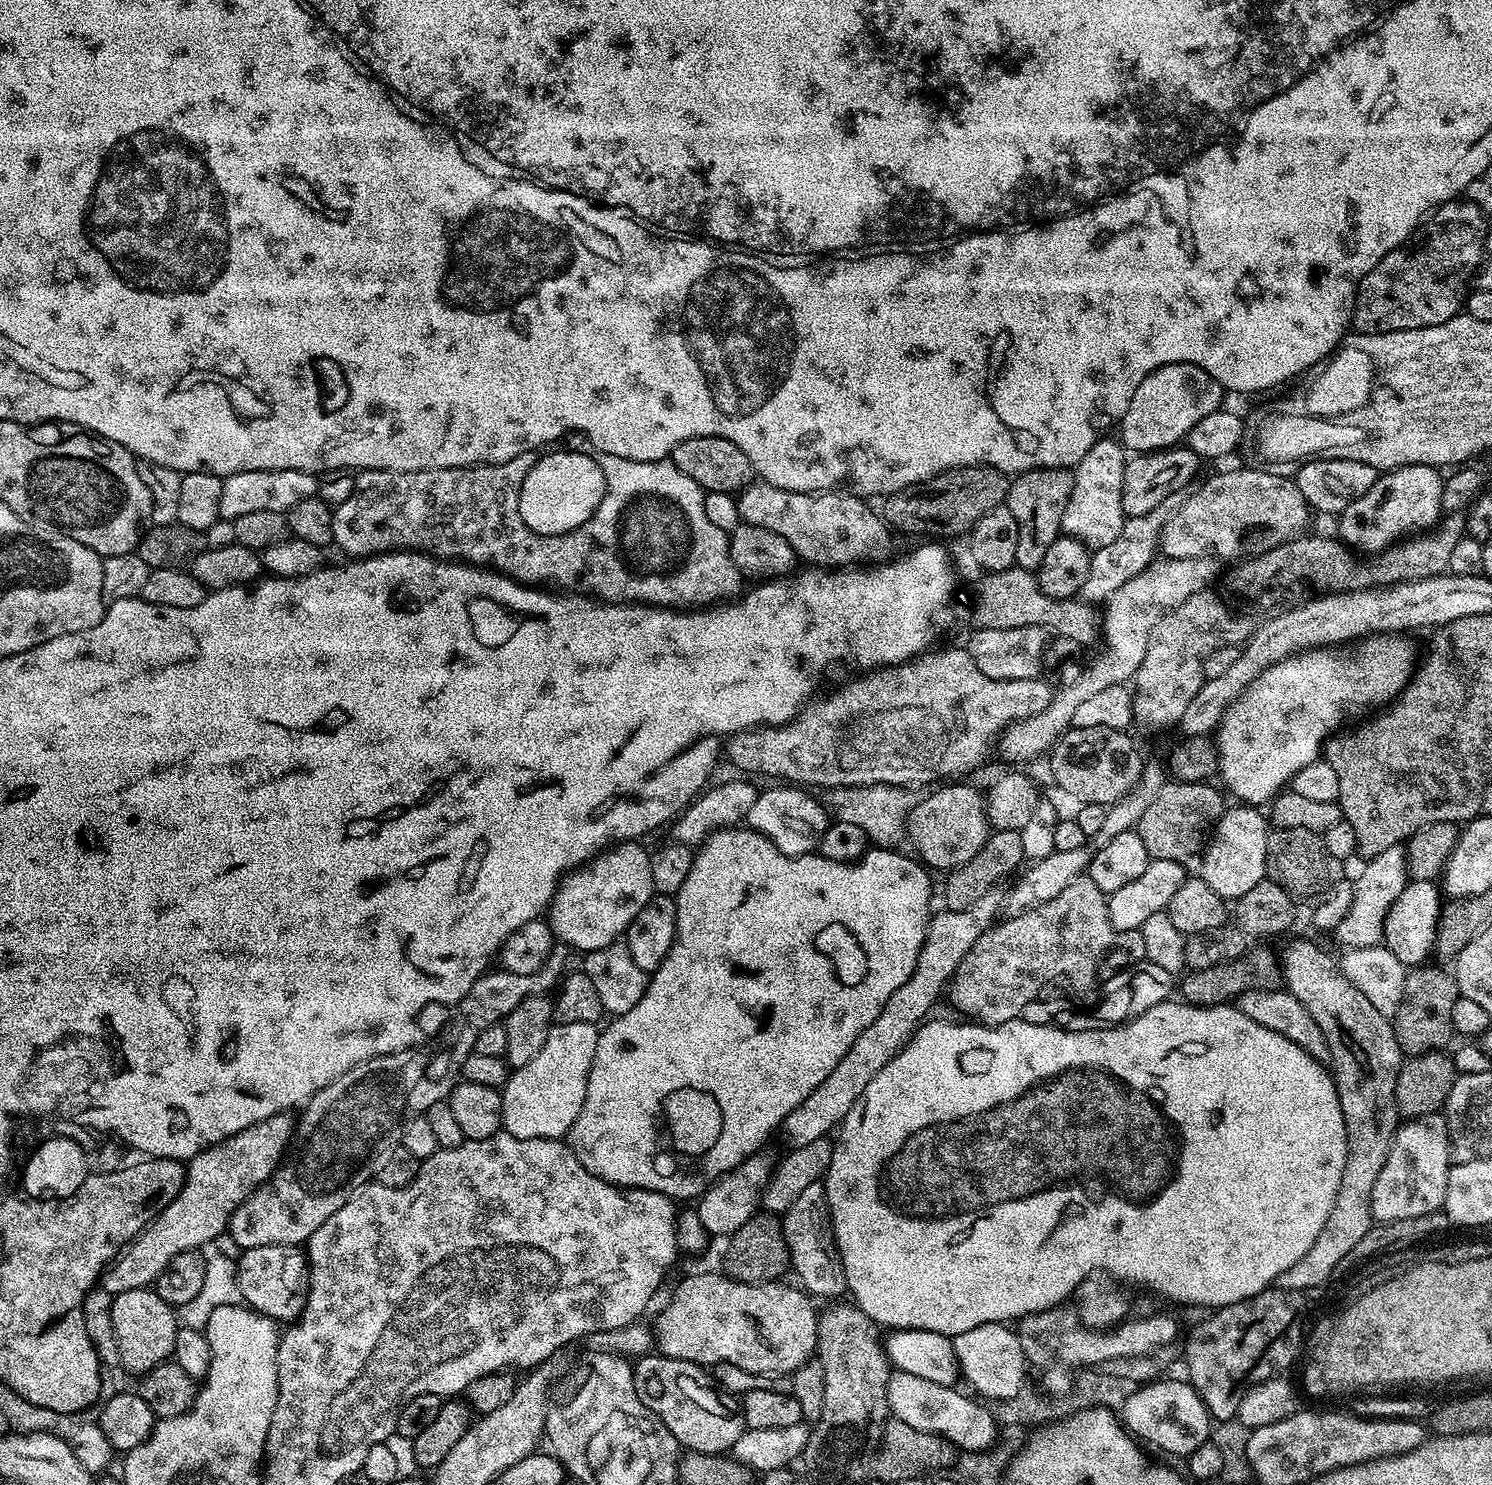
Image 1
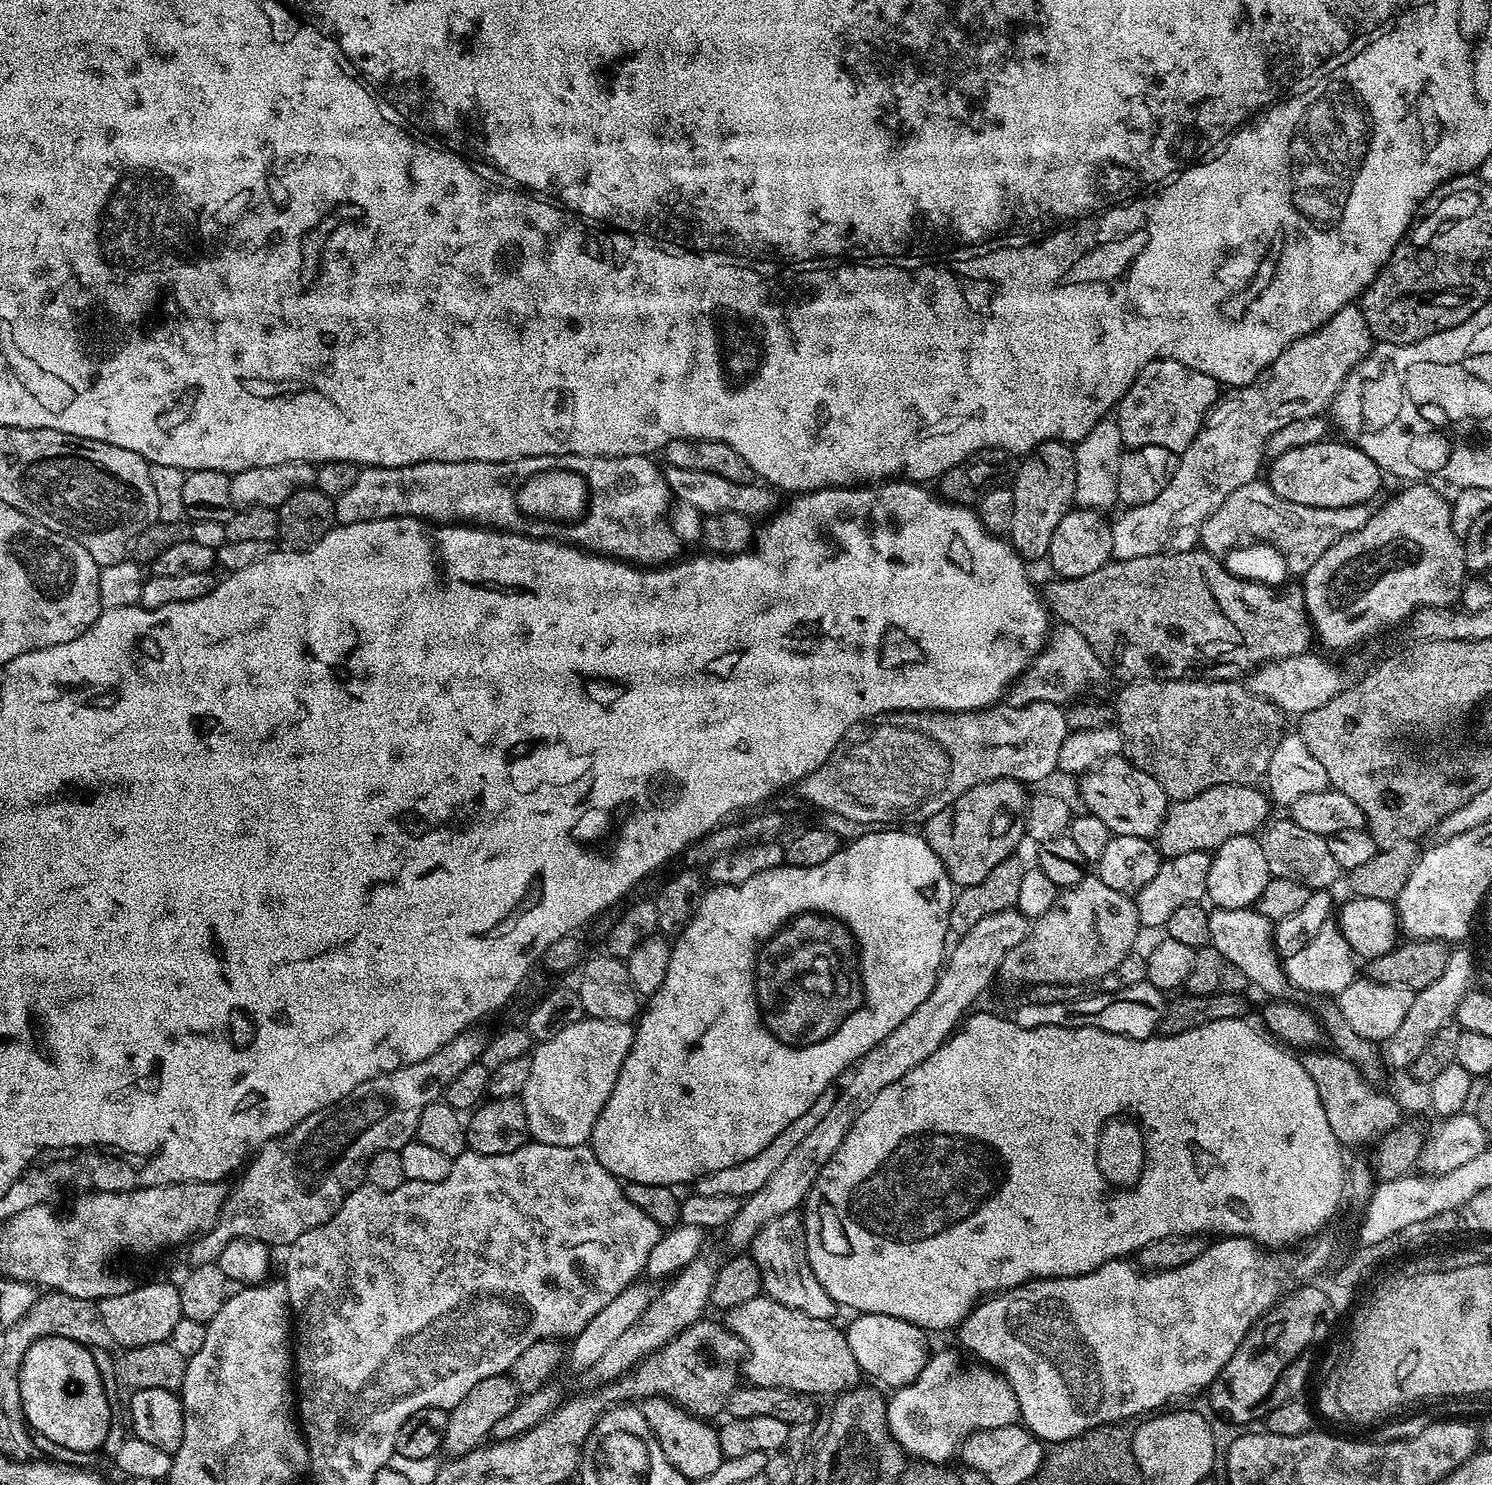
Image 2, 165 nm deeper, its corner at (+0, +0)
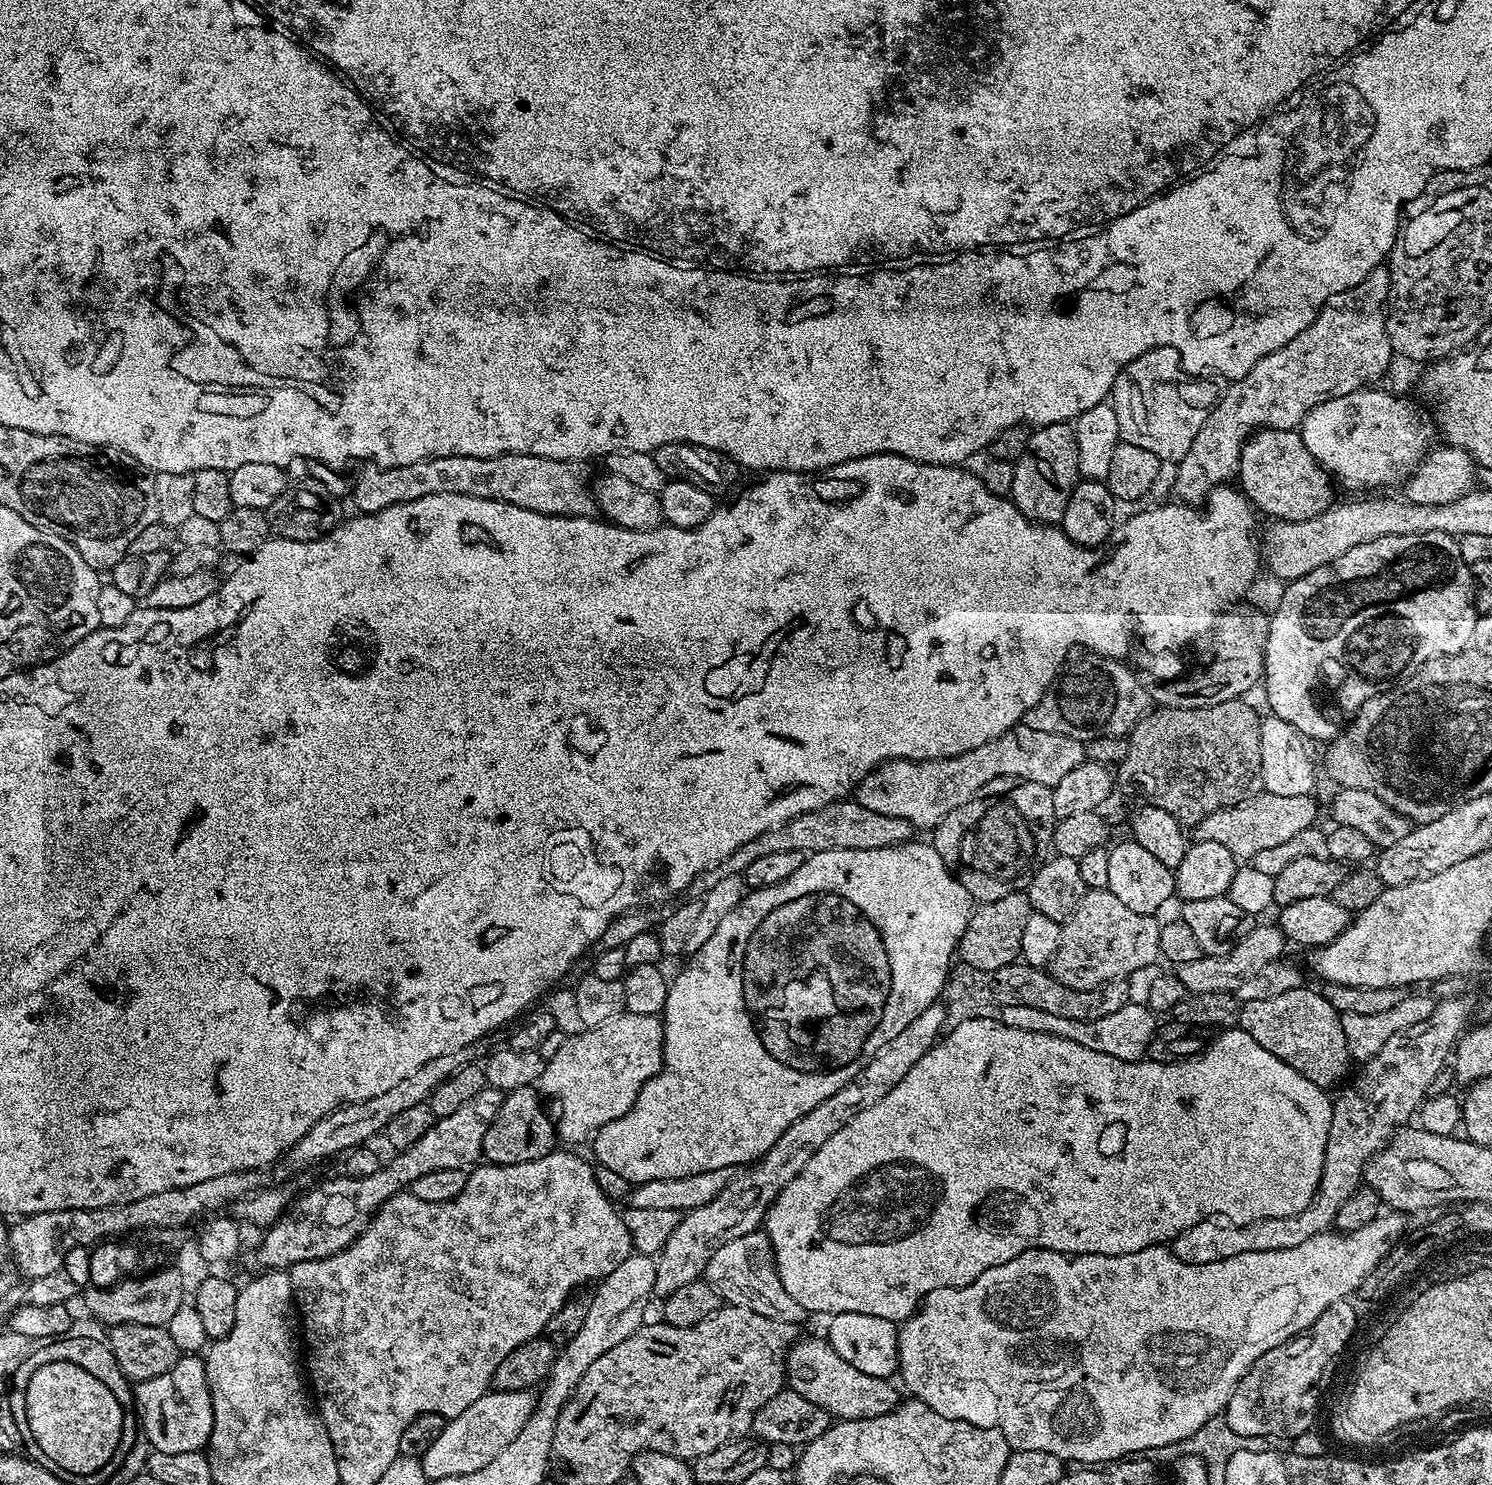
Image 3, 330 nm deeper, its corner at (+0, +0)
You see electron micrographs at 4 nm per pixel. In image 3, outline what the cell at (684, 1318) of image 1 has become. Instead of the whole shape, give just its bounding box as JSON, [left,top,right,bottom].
[786,1336,902,1421]

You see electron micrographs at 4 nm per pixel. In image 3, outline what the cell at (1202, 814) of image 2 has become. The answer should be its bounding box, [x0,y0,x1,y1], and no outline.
[1194,791,1317,858]

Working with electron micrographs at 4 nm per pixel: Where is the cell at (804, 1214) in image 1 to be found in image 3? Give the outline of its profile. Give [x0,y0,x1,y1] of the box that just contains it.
[703,1230,806,1326]

